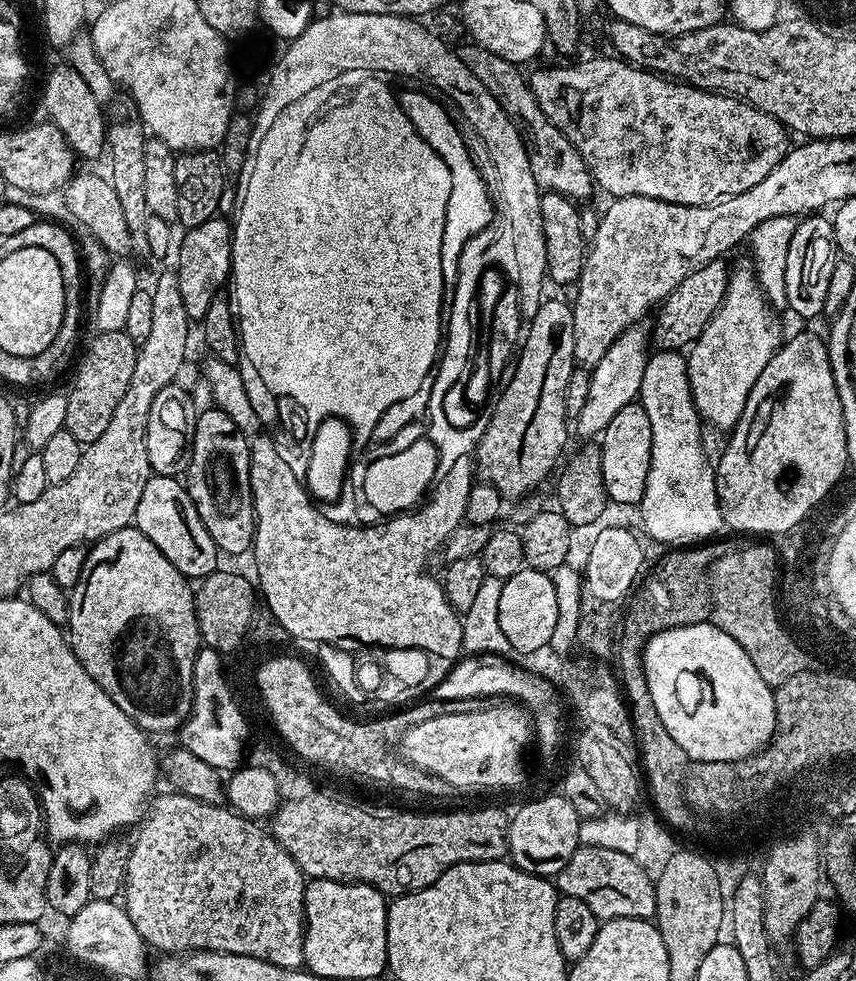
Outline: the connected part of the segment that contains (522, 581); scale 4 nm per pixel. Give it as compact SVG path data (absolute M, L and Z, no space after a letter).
M524 566L520 572L505 579L499 599L498 621L513 653L541 649L551 644L554 625L558 623L558 594L551 575Z

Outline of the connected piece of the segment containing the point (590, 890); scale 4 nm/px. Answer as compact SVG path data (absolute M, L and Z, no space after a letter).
M579 847L566 862L554 883L561 893L570 898L582 898L600 921L618 918L652 920L656 914L656 886L653 877L634 856L618 854L618 850Z

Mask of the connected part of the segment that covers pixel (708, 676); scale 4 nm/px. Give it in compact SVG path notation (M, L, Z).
M715 624L678 626L651 636L642 659L658 718L689 759L744 762L777 733L774 690L761 683L746 650Z

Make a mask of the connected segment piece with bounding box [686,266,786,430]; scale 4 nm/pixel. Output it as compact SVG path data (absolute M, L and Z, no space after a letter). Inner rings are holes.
M733 267L722 306L710 318L695 344L687 349L690 390L705 425L731 430L735 428L746 398L758 382L758 374L766 370L766 362L780 349L786 331L780 325L777 309L769 304L751 267Z

